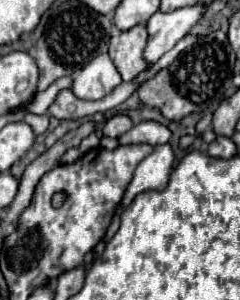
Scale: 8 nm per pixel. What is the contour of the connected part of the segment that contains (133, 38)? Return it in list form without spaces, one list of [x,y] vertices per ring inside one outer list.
[[[134,26],[128,32],[112,38],[110,58],[116,64],[124,82],[138,78],[138,74],[150,70],[150,62],[144,58],[144,48],[148,42],[146,26]]]

